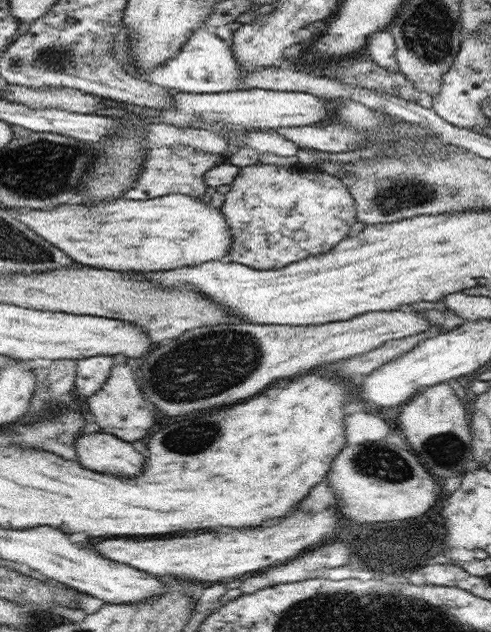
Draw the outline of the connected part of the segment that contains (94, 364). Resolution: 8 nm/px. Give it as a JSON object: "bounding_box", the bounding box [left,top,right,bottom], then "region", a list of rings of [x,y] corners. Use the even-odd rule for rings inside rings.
{"bounding_box":[74,355,114,397],"region":[[[97,355],[77,360],[74,393],[83,397],[91,397],[93,393],[97,393],[111,376],[114,365],[113,355]]]}

